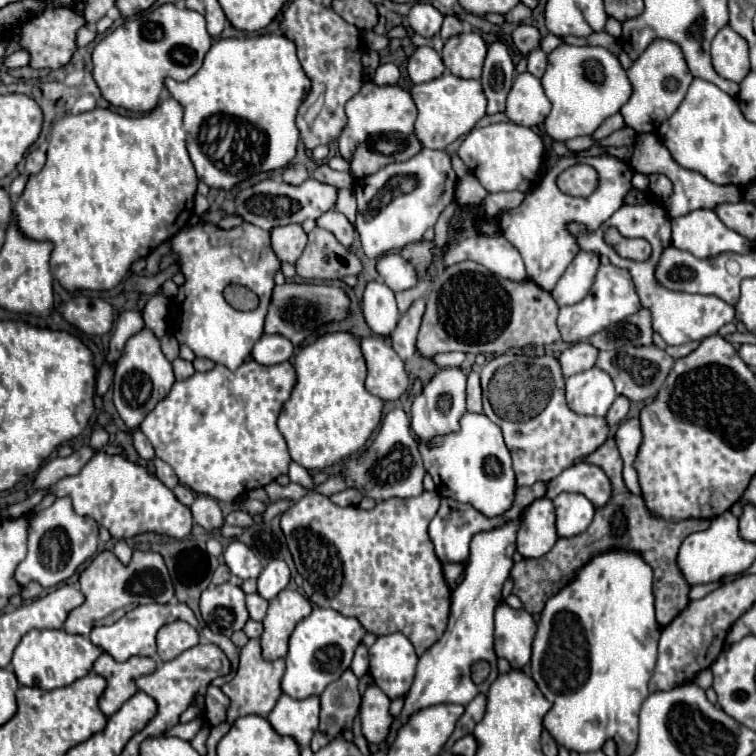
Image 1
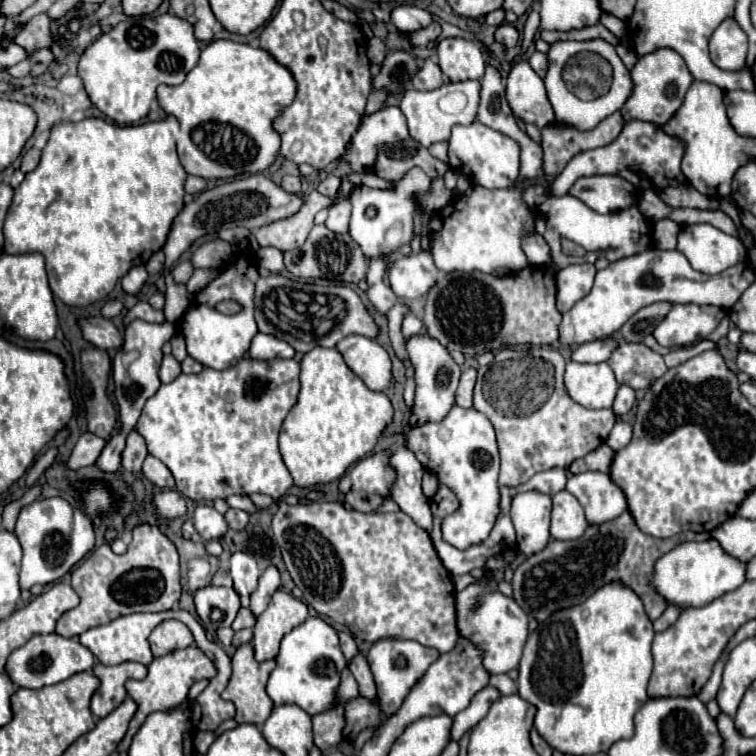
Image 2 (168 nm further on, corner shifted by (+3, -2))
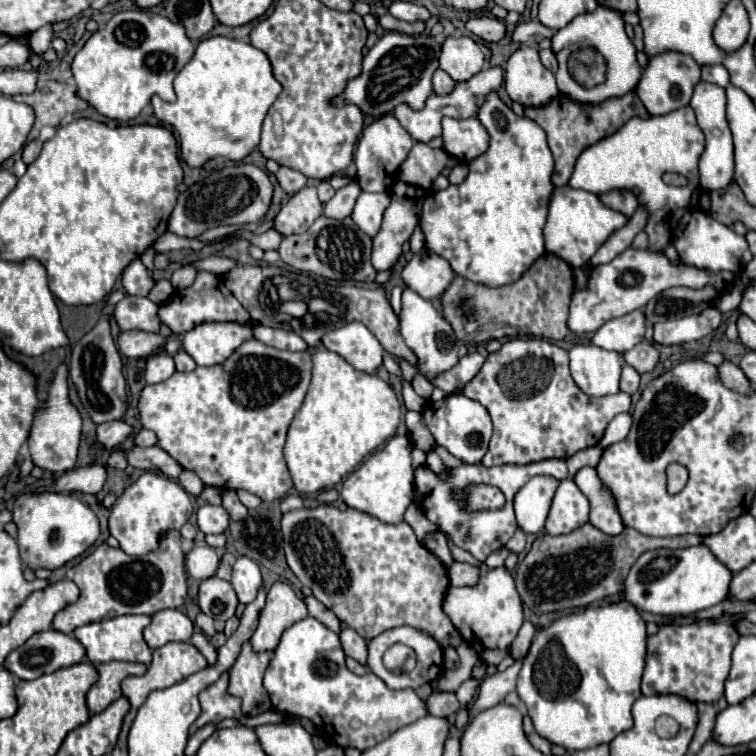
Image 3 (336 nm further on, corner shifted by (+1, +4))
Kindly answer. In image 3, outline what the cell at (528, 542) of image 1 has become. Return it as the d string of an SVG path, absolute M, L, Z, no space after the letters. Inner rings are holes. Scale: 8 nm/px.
M535 476L517 492L515 516L525 534L539 534L545 530L545 520L557 486L559 482L555 478Z

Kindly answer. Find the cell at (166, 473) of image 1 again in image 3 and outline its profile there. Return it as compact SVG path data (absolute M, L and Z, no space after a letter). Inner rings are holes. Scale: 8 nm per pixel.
M159 446L151 448L129 448L129 464L133 468L141 468L145 472L159 472L167 478L177 480L183 468Z

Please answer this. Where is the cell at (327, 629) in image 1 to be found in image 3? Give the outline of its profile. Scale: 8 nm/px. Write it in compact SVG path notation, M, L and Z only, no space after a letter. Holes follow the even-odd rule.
M311 616L295 622L283 632L265 672L263 686L277 712L309 718L329 744L341 748L373 748L395 730L427 714L425 704L415 690L391 690L377 676L375 680L365 680L349 672L339 636Z

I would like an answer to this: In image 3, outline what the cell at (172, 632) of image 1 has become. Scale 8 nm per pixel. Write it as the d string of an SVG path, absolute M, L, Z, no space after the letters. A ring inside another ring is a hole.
M161 610L153 614L143 636L151 650L165 646L167 642L189 642L193 636L193 622L181 610Z

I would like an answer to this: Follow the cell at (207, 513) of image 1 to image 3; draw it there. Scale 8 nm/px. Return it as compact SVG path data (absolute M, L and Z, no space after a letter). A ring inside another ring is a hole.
M205 502L197 510L197 524L205 534L221 534L229 526L229 514L223 506L213 506Z

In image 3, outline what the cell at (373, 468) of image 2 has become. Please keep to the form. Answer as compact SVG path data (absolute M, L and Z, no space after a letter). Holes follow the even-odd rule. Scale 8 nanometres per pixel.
M393 436L381 448L377 448L363 464L359 464L343 480L341 498L347 502L347 506L369 512L387 524L401 522L405 508L411 504L411 486L413 486L413 468L409 460L411 450L413 444L407 436Z

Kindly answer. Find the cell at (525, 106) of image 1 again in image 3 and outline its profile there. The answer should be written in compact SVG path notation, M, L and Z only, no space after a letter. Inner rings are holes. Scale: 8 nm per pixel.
M521 46L507 62L505 90L525 108L545 106L559 96L555 76L541 64L537 48Z

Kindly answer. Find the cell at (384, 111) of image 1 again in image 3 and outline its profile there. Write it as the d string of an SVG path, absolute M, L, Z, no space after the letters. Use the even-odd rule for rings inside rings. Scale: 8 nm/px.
M385 114L371 122L357 144L355 152L355 166L357 166L357 184L367 192L385 192L393 186L397 174L397 168L401 160L409 154L409 148L415 144L415 140L409 136L409 132L399 124L399 120L393 114Z

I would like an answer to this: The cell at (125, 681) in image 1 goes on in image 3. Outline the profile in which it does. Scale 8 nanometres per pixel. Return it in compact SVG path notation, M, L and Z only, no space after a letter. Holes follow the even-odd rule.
M105 662L97 664L97 670L99 680L87 692L87 708L91 710L91 714L103 712L111 702L121 698L121 680L131 674L145 674L147 666L141 662Z

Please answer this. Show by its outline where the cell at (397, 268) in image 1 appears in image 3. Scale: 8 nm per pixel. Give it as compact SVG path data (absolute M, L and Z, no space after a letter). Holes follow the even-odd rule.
M429 250L413 254L413 258L401 270L403 284L427 300L441 296L453 276L455 274L449 268L449 262Z

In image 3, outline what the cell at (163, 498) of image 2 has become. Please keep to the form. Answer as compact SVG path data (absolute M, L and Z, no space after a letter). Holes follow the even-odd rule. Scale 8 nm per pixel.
M145 472L137 482L133 482L117 500L117 504L111 510L109 516L109 532L115 536L121 544L121 550L133 556L141 556L153 548L157 548L159 538L175 528L179 530L189 516L193 514L193 504L185 488L169 480L157 472Z

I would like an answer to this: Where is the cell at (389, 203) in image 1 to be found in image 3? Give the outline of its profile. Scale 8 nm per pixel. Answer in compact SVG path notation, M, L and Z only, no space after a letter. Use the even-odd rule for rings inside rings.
M361 192L353 208L353 222L371 238L377 236L383 222L383 212L389 206L389 192Z

